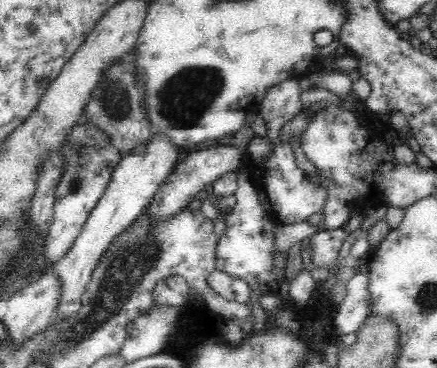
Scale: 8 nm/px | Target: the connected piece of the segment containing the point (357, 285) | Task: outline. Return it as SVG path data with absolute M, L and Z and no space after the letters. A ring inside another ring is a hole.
M362 267L348 281L347 294L333 316L334 332L340 337L354 334L369 316L371 298L367 288L368 275L365 267Z

